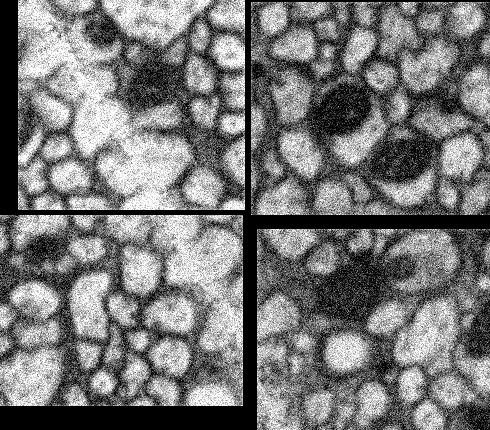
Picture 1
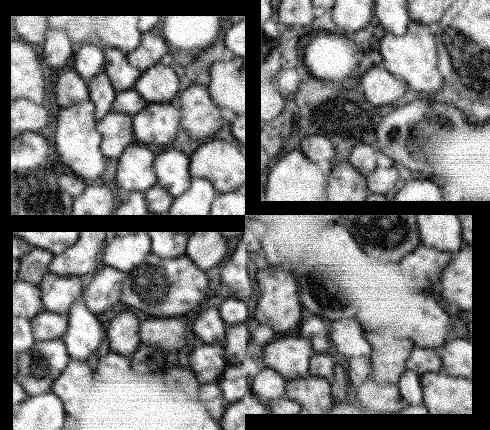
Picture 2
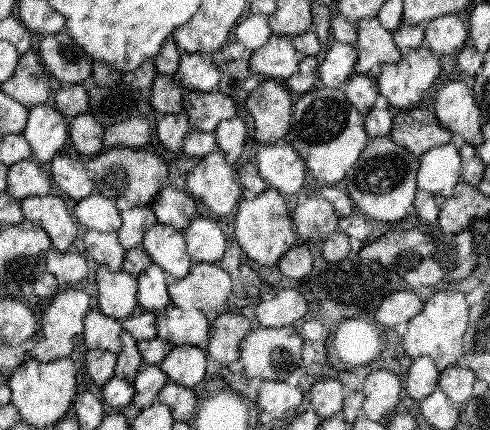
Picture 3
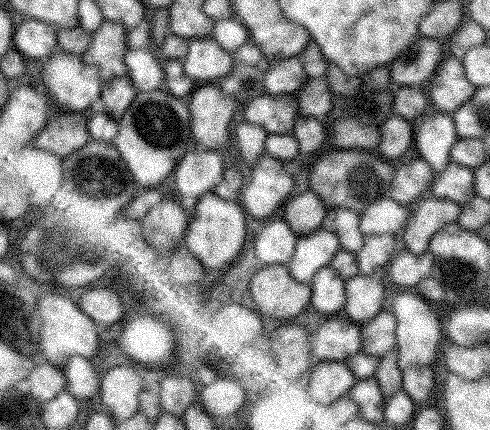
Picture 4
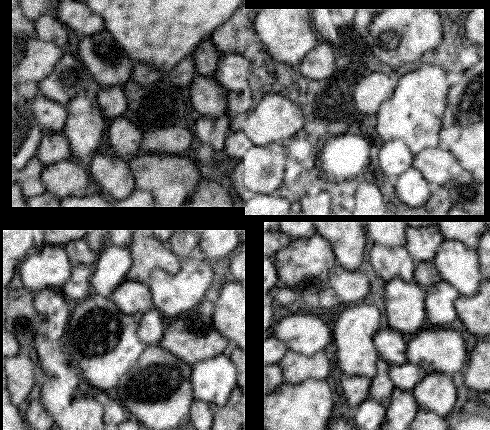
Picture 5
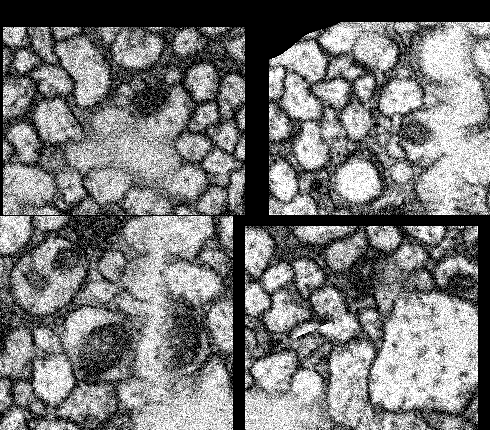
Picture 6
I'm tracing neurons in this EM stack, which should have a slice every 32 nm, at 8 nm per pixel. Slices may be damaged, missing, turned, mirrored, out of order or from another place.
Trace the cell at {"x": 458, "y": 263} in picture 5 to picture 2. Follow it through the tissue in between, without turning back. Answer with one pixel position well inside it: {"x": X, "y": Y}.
{"x": 192, "y": 207}

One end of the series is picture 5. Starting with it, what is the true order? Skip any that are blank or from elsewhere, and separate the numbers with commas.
5, 1, 6, 3, 4, 2

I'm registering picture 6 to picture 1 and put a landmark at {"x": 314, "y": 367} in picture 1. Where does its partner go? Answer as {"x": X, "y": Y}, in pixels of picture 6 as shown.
{"x": 376, "y": 154}

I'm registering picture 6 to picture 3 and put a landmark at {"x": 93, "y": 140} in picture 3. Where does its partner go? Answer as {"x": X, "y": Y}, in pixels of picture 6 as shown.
{"x": 375, "y": 230}

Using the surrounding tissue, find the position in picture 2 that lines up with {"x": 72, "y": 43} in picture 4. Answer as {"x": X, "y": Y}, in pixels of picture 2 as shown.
{"x": 425, "y": 357}

